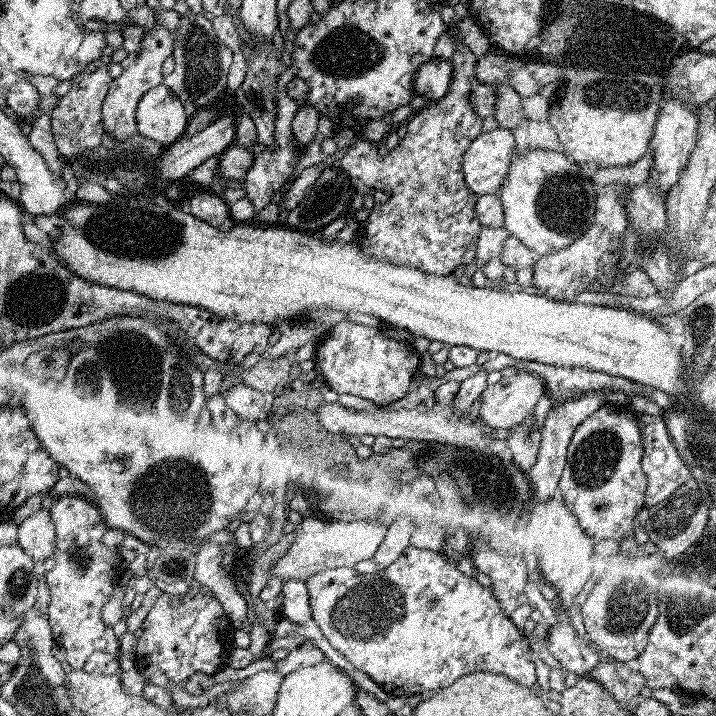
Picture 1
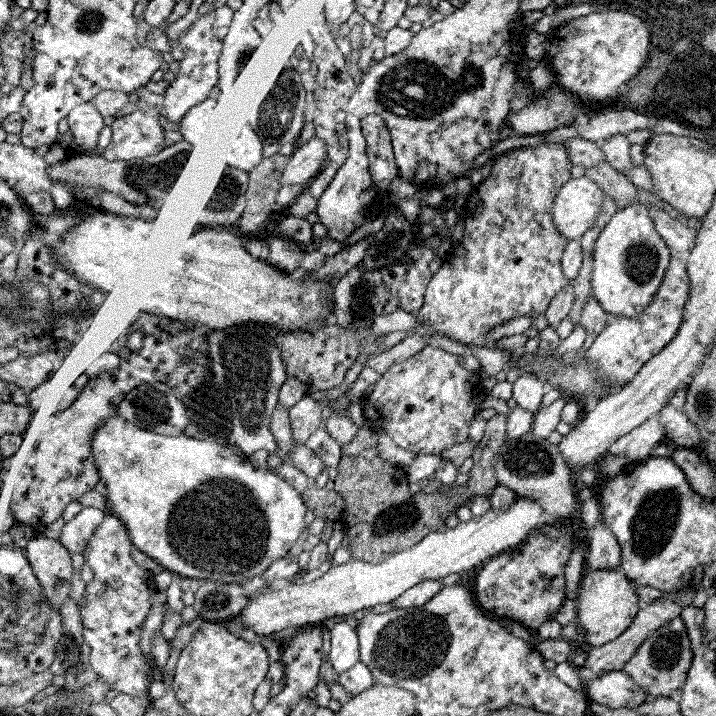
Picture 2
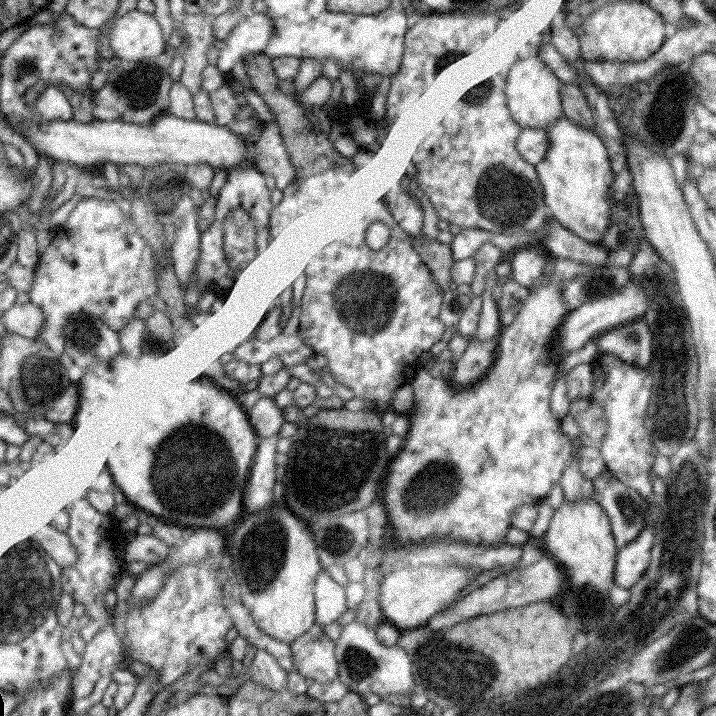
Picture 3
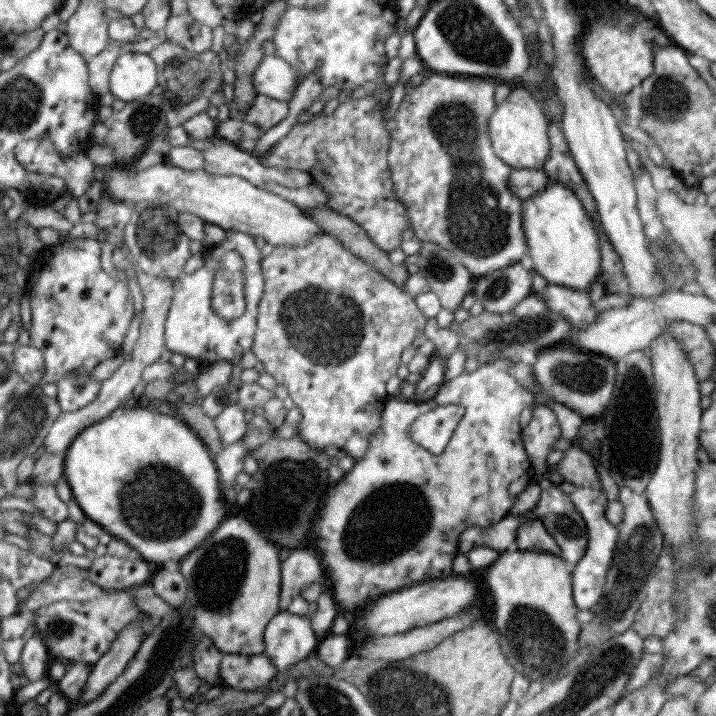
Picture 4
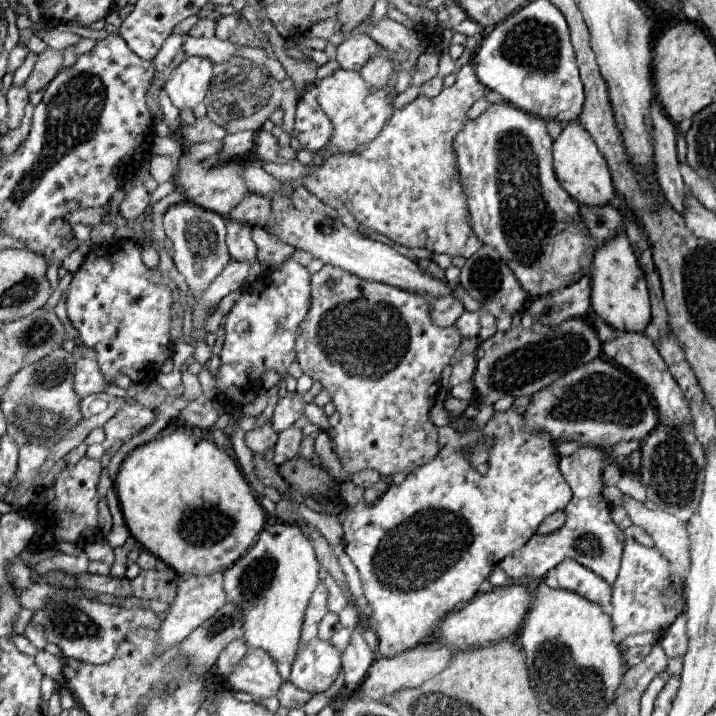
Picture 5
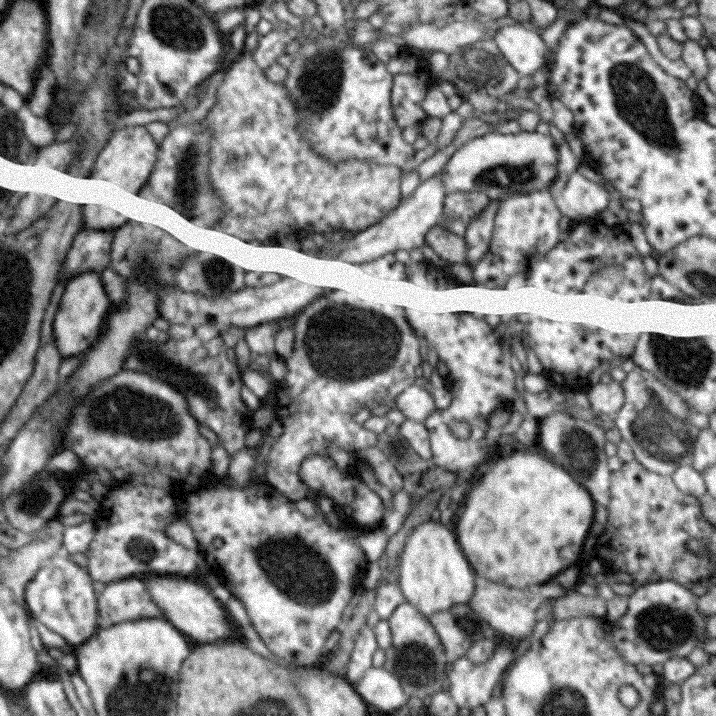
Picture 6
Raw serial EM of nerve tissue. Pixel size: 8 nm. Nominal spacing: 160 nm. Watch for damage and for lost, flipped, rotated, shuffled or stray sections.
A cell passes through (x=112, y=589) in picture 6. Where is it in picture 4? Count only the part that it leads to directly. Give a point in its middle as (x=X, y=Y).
(x=532, y=536)

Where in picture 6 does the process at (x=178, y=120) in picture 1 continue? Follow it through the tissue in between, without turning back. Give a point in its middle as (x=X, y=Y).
(x=524, y=49)

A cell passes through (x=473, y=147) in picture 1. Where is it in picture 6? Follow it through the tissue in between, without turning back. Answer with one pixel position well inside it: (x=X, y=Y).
(x=119, y=172)

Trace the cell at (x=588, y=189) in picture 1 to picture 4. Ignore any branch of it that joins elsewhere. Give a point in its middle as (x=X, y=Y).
(x=558, y=233)

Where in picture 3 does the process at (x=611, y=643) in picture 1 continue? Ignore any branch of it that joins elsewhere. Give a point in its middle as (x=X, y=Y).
(x=627, y=511)

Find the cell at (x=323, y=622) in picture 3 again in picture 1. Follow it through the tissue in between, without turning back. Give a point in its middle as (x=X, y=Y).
(x=297, y=606)

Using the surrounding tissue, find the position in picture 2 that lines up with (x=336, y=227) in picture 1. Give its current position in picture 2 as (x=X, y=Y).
(x=413, y=273)

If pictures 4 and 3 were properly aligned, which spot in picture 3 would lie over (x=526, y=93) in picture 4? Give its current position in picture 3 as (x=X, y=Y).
(x=556, y=55)

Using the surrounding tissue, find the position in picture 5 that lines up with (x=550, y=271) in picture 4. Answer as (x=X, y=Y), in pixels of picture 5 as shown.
(x=594, y=300)

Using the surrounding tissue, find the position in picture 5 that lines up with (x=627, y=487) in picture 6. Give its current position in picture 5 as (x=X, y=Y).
(x=85, y=474)

